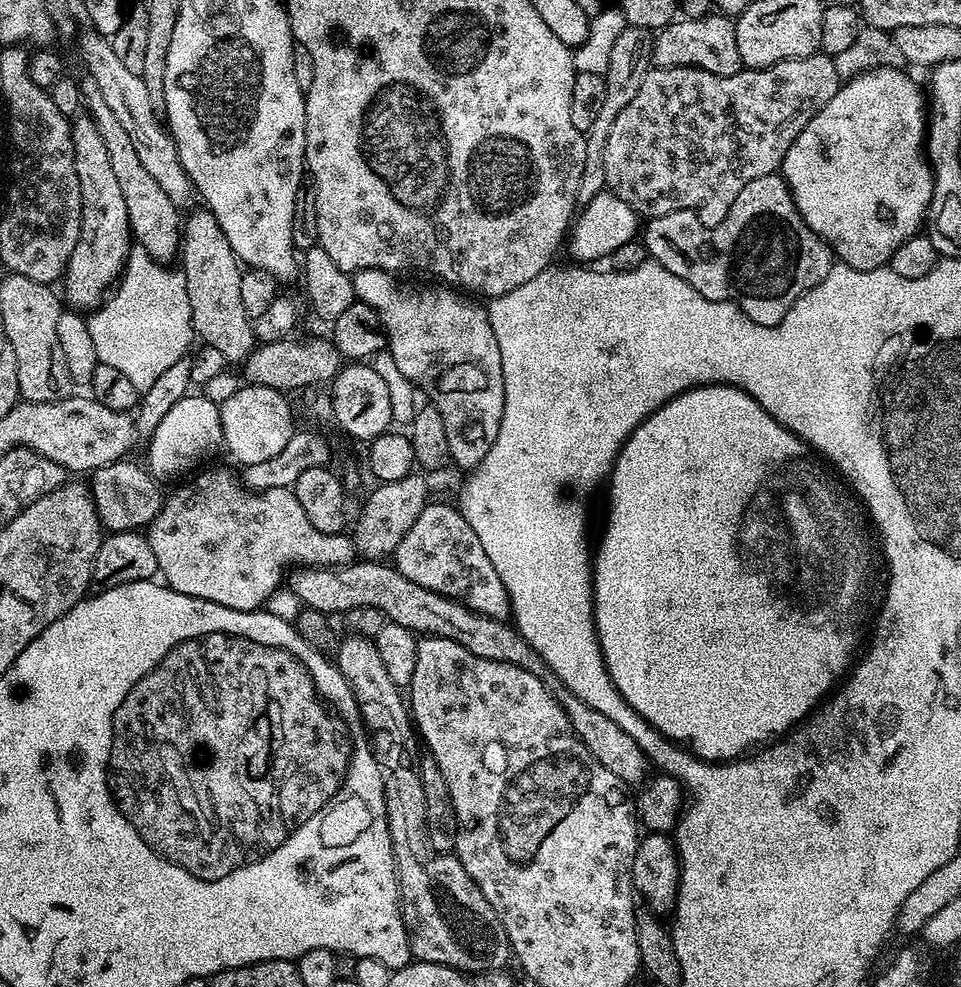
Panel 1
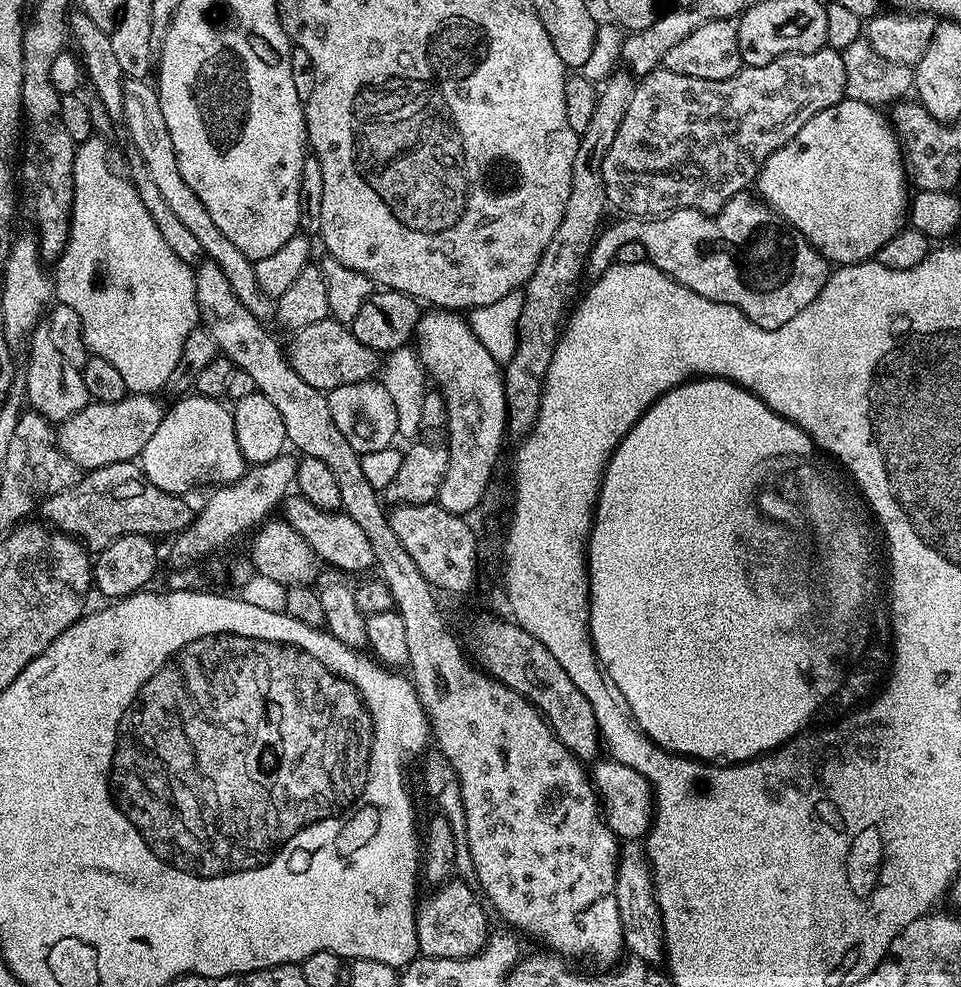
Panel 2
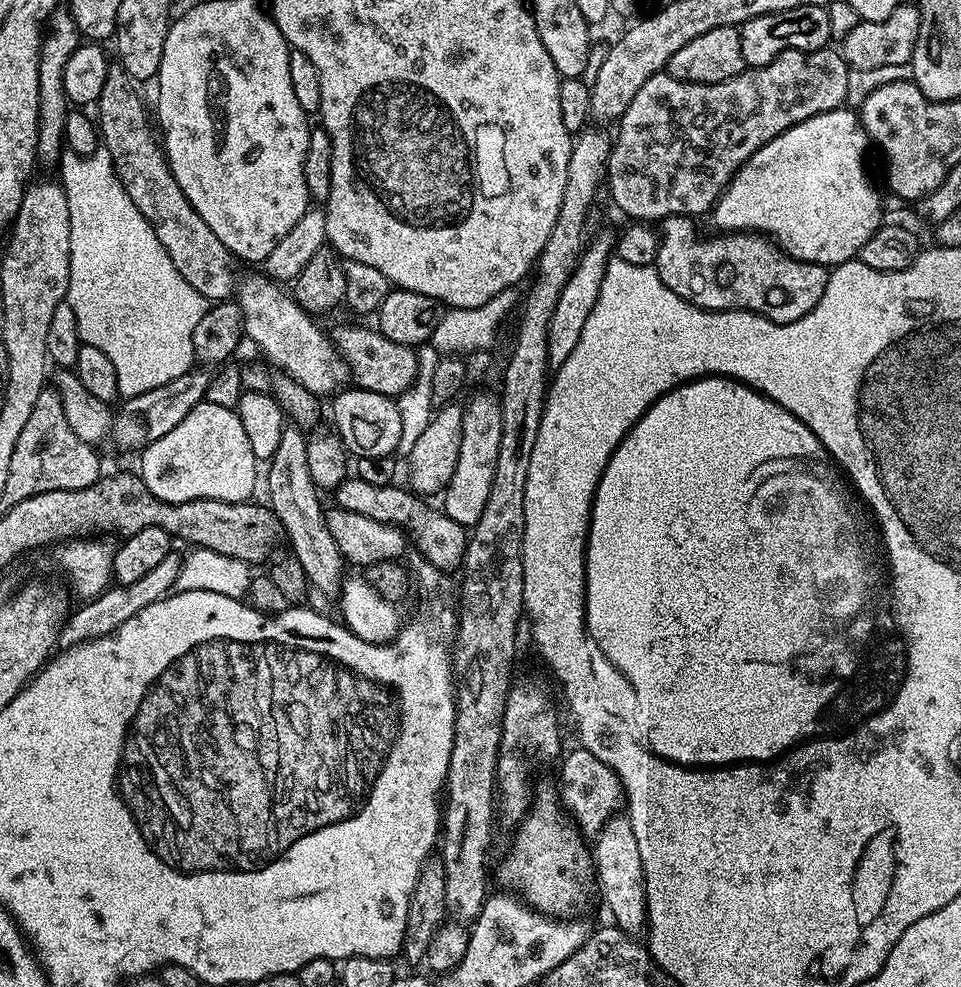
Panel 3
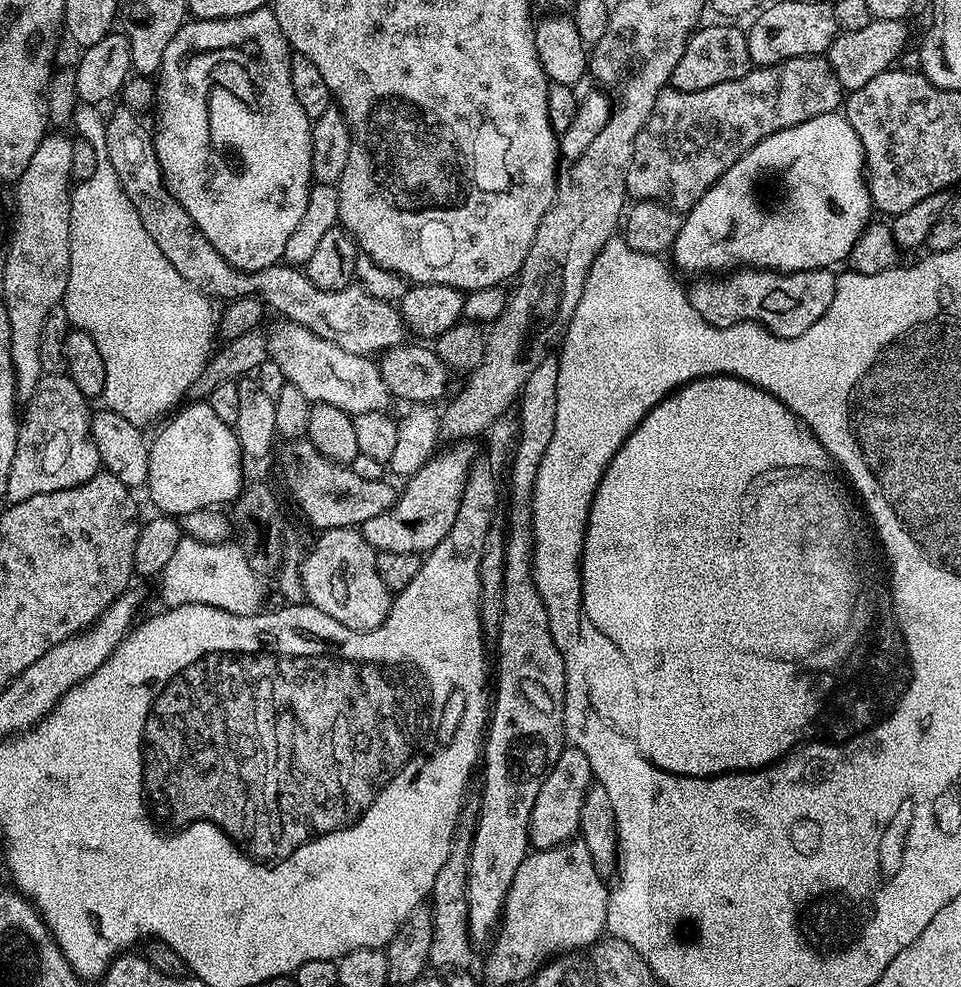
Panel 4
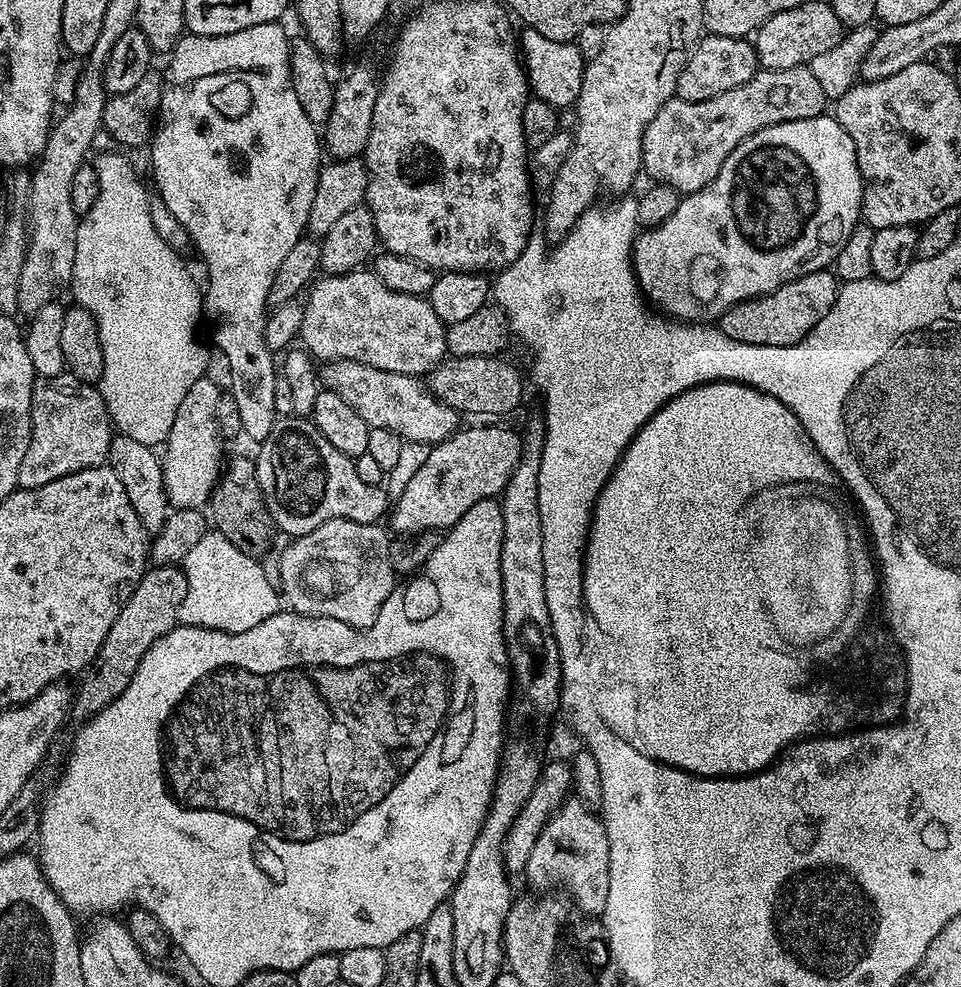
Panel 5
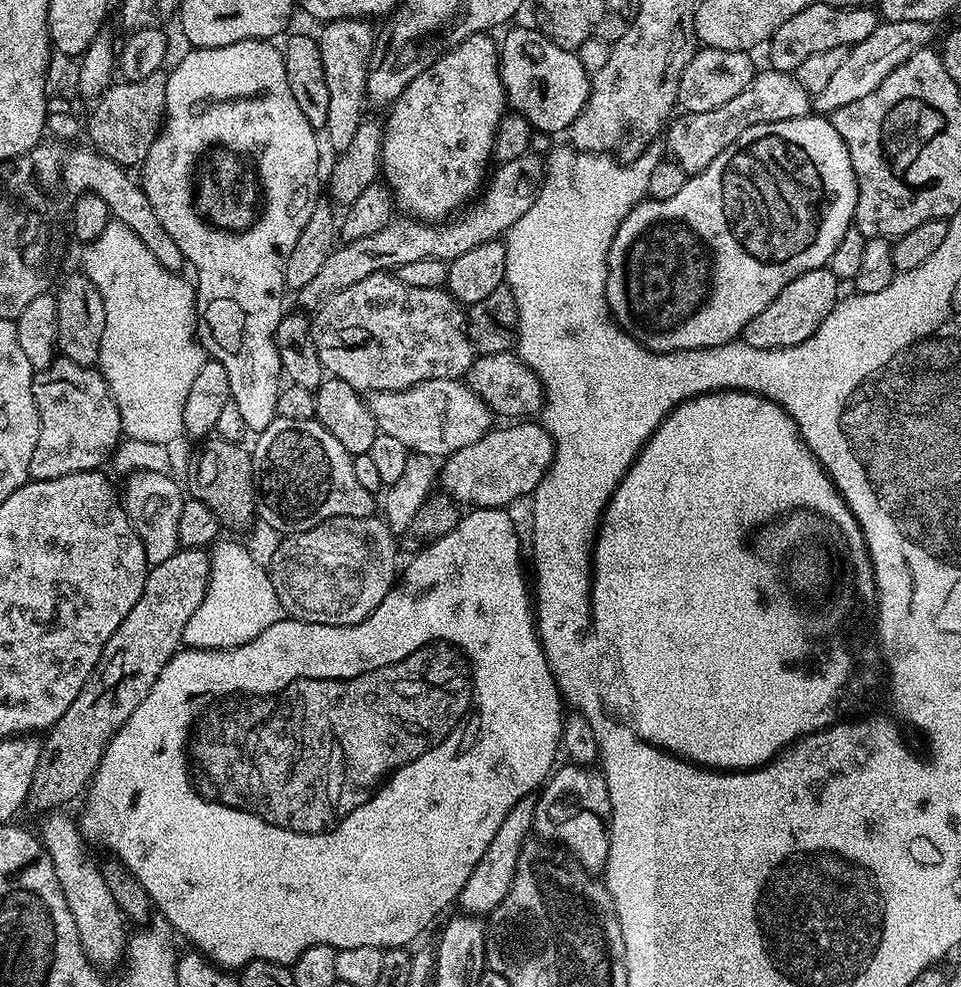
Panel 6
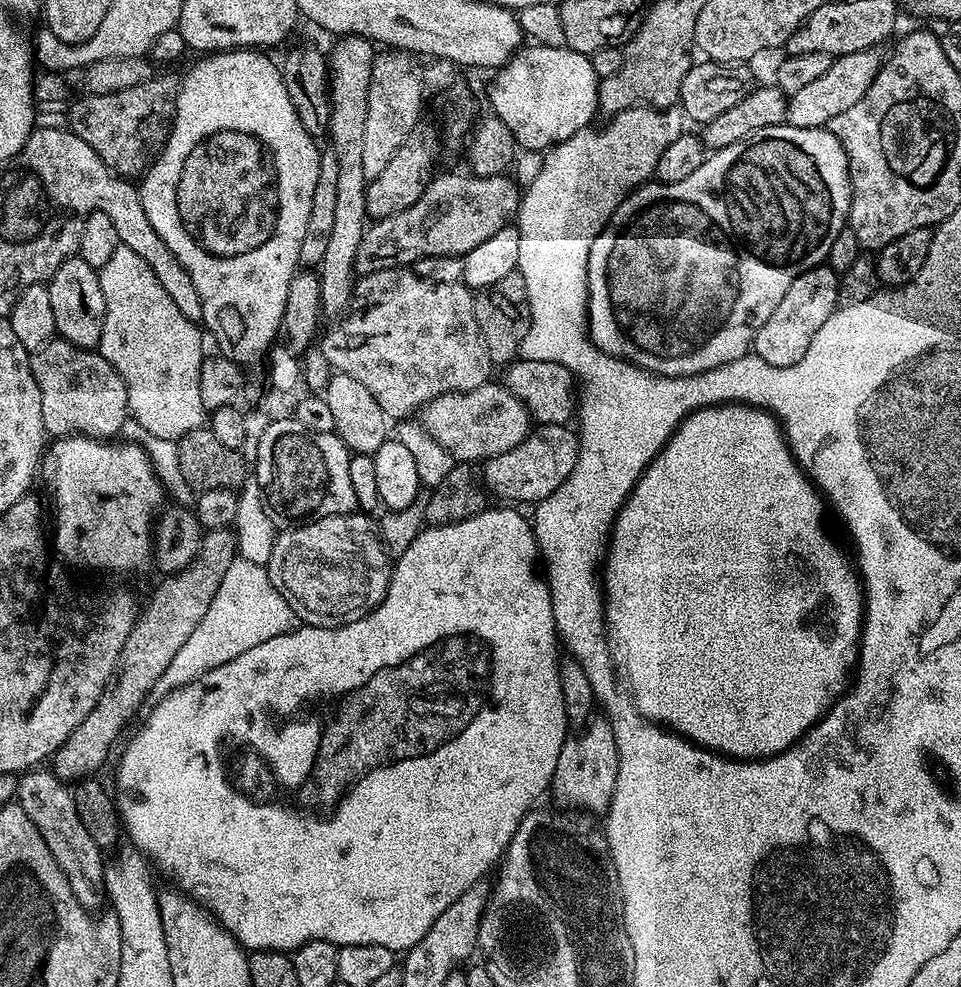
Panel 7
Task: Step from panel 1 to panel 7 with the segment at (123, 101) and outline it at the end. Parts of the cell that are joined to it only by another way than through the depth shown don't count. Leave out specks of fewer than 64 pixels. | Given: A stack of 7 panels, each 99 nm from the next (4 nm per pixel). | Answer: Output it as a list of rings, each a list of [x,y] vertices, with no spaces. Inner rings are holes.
[[[489,382],[469,392],[447,392],[420,409],[418,423],[428,432],[430,438],[449,452],[453,461],[483,462],[498,454],[506,454],[506,450],[514,450],[514,446],[518,446],[528,437],[530,417],[527,406],[503,383],[496,383]]]

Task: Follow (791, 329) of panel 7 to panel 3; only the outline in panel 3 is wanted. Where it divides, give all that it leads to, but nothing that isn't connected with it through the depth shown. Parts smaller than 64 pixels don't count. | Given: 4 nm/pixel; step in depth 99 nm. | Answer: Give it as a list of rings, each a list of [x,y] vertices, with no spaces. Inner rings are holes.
[[[667,216],[659,225],[656,272],[678,298],[710,312],[757,312],[776,324],[802,318],[822,298],[829,269],[823,264],[795,260],[775,240],[758,232],[715,234],[703,240],[687,216]]]

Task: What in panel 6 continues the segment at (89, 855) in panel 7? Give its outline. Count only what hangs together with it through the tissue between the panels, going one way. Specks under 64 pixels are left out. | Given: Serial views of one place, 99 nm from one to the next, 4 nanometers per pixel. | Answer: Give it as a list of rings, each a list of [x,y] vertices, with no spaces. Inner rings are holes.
[[[53,810],[43,817],[38,827],[38,835],[44,842],[44,849],[54,862],[54,874],[58,874],[58,882],[62,886],[62,894],[66,894],[66,906],[70,906],[70,914],[74,914],[74,926],[78,926],[78,938],[82,942],[84,952],[92,959],[97,969],[112,968],[123,961],[126,956],[129,933],[124,932],[126,921],[120,912],[118,902],[114,902],[114,894],[106,887],[106,878],[102,878],[100,864],[88,857],[89,845],[86,843],[80,827],[60,810]]]

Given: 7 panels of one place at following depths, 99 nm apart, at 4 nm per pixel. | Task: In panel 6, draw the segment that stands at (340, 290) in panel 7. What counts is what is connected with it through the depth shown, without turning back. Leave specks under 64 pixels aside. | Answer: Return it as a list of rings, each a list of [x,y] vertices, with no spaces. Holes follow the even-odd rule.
[[[364,18],[351,20],[330,20],[318,32],[318,50],[322,54],[322,71],[326,73],[326,90],[330,93],[330,111],[326,114],[326,126],[323,131],[328,135],[328,144],[333,153],[339,154],[354,142],[366,114],[366,82],[368,81],[368,63],[376,45],[375,27],[371,28]]]

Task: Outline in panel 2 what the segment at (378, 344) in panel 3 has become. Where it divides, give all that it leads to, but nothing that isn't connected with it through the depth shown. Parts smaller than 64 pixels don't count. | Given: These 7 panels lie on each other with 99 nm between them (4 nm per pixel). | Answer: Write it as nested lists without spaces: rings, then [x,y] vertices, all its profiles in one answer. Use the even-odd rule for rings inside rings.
[[[324,317],[302,331],[295,333],[286,352],[289,364],[304,382],[323,392],[341,385],[371,381],[379,371],[380,356],[368,346],[363,346],[349,325]]]

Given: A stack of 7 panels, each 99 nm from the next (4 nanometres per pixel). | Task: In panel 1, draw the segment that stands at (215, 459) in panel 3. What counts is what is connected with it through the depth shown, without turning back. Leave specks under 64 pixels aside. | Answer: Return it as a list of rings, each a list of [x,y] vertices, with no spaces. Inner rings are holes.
[[[187,394],[167,411],[158,428],[154,430],[152,439],[147,441],[146,467],[157,478],[172,476],[175,472],[191,473],[203,465],[200,463],[207,456],[214,455],[218,450],[220,452],[223,443],[220,405],[210,402],[203,394]]]

